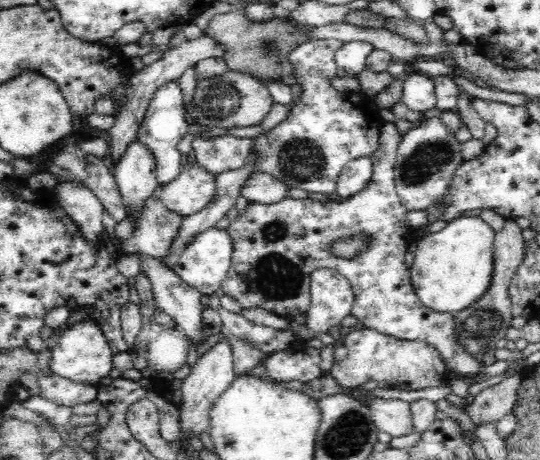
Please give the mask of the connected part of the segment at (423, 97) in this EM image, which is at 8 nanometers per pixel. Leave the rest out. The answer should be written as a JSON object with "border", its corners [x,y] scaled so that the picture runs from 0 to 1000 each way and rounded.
{"border":[[[757,154],[746,174],[743,217],[756,235],[783,250],[785,241],[807,233],[804,176],[776,154]]]}

